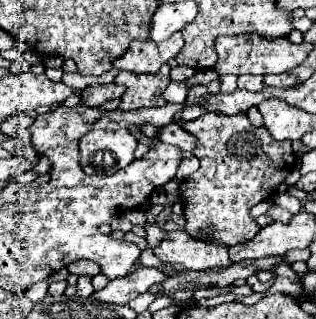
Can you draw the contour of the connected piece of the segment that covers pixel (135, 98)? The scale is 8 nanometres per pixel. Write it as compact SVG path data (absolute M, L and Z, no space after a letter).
M163 64L155 74L135 74L127 70L119 70L115 80L125 86L125 94L119 100L121 110L137 110L149 106L165 106L166 100L161 98L161 92L167 88L169 80L169 64Z

